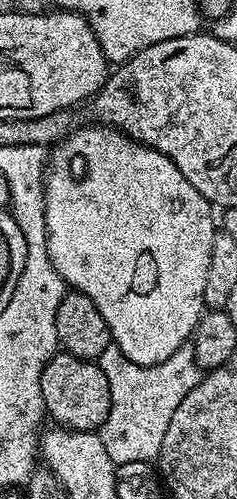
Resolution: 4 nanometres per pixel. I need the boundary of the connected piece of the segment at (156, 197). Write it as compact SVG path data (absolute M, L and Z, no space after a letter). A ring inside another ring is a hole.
M93 124L86 125L83 129L75 128L53 150L49 158L49 168L46 171L48 255L67 286L71 290L88 295L92 303L96 303L96 311L100 311L100 315L104 315L104 323L108 323L111 342L118 345L120 351L124 351L124 355L132 359L132 363L155 365L168 359L172 351L179 349L185 343L187 334L190 333L190 325L196 324L198 305L202 305L202 300L204 300L204 287L208 287L208 267L212 263L212 243L216 232L214 217L210 214L212 205L204 195L196 191L196 187L192 187L192 183L188 183L188 179L184 179L184 175L180 175L180 167L176 167L176 163L168 159L168 155L156 151L151 145L142 144L141 141L133 141L131 137L127 137L125 133L109 125ZM78 156L82 156L82 161L86 164L86 174L79 181L70 174L69 169L70 157Z

